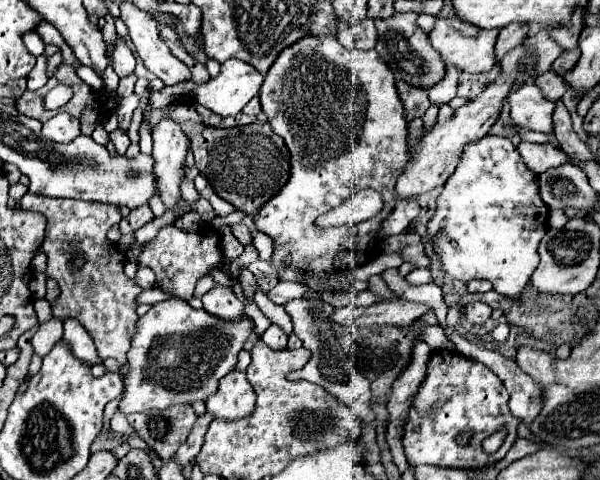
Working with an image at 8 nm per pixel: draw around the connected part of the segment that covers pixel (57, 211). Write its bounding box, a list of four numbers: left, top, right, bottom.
[18,193,142,365]

